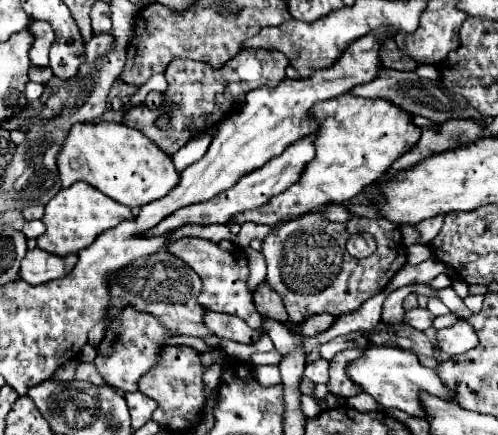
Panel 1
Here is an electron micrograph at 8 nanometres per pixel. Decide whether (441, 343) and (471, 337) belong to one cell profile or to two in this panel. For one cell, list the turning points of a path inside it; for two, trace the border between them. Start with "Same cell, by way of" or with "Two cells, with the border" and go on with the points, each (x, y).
Same cell, by way of (456, 340)

